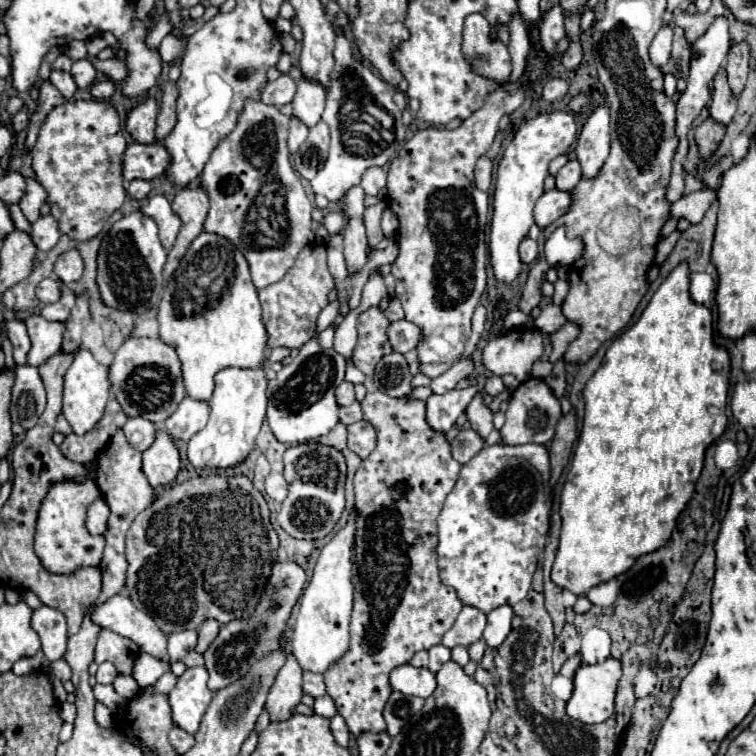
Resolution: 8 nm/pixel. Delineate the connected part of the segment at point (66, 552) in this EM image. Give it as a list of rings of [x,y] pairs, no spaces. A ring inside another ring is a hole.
[[[92,463],[88,467],[88,483],[56,483],[38,513],[38,525],[36,525],[36,555],[40,557],[42,565],[52,573],[68,573],[78,567],[88,565],[100,565],[102,551],[104,551],[104,537],[92,537],[88,535],[88,529],[84,527],[86,519],[86,507],[92,503],[92,499],[100,497],[100,491],[96,491],[96,475],[92,475]]]

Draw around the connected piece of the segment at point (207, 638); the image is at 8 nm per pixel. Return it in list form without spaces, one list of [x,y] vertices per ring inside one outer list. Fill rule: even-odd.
[[[208,619],[208,623],[204,623],[204,625],[200,627],[196,653],[204,653],[204,651],[210,647],[210,643],[212,643],[212,641],[216,639],[216,635],[218,635],[218,629],[220,629],[220,625],[218,625],[214,619]]]

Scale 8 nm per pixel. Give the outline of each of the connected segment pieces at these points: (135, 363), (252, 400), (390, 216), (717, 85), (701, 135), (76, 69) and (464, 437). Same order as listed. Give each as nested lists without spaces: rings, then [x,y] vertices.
[[[128,337],[114,353],[114,361],[108,367],[108,377],[126,417],[144,417],[152,423],[162,423],[176,411],[184,399],[184,383],[180,359],[172,347],[150,337]]]
[[[224,369],[216,375],[216,389],[210,399],[208,425],[188,441],[188,461],[196,469],[228,469],[240,465],[254,447],[254,439],[262,427],[266,415],[266,385],[264,369]]]
[[[386,207],[384,211],[382,211],[382,221],[380,221],[380,225],[382,225],[382,231],[384,231],[384,235],[386,237],[394,237],[396,235],[396,227],[400,225],[398,223],[398,219],[396,219],[396,215]]]
[[[722,77],[714,79],[714,91],[712,91],[712,105],[710,105],[710,119],[720,123],[720,125],[728,125],[734,117],[736,111],[736,101],[732,99],[732,95],[728,95],[728,81]]]
[[[708,119],[696,127],[694,131],[694,139],[696,139],[696,145],[698,145],[698,153],[702,159],[708,159],[716,147],[720,145],[724,137],[724,127],[716,127],[716,123],[708,123]]]
[[[80,59],[80,61],[74,61],[72,65],[72,77],[78,85],[78,89],[86,89],[94,83],[96,79],[96,69],[92,65],[90,59]]]
[[[462,429],[454,443],[452,443],[452,457],[458,461],[458,463],[468,463],[480,449],[484,447],[484,441],[480,439],[480,435],[472,429]]]

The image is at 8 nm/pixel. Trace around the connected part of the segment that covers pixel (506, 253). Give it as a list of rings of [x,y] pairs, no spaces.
[[[552,111],[538,115],[534,119],[524,121],[514,139],[506,147],[498,171],[496,171],[496,185],[494,185],[494,217],[490,225],[490,263],[494,277],[502,283],[512,283],[520,273],[520,257],[518,245],[528,235],[528,229],[534,225],[534,203],[544,193],[544,179],[548,175],[548,165],[558,155],[566,153],[566,149],[576,139],[576,121],[572,113],[566,111]]]

